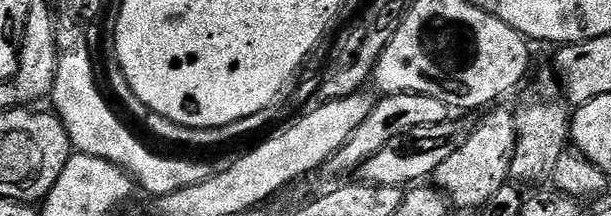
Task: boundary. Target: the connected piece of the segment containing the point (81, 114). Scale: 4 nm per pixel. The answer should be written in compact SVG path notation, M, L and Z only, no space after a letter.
M72 16L69 17L62 20L60 18L56 22L57 74L51 102L53 101L52 108L56 116L65 124L70 146L76 152L115 163L120 169L124 169L140 188L142 185L153 199L183 191L183 187L195 187L195 183L207 180L211 175L211 169L207 166L200 165L197 161L188 161L185 157L164 157L161 153L152 153L141 142L144 140L138 134L119 119L115 119L115 111L111 111L111 107L103 103L103 95L99 95L97 76L91 63L93 53L89 50L85 31Z

